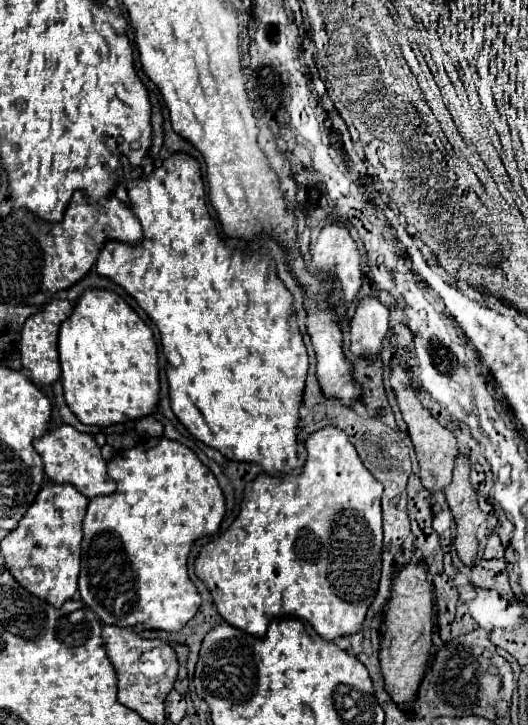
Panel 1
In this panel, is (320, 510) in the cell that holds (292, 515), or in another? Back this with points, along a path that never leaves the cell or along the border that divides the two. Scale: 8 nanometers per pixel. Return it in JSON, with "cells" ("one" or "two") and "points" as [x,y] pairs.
{"cells":"one","points":[[305,517]]}

